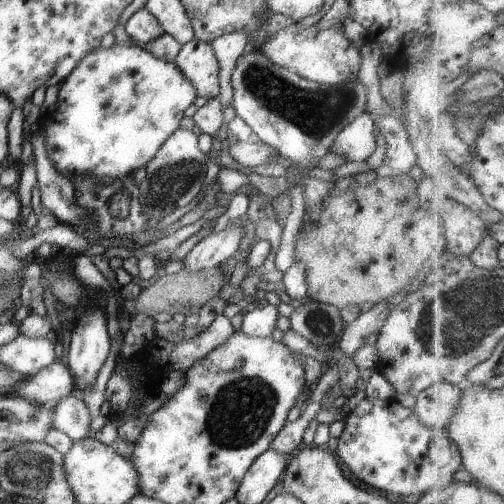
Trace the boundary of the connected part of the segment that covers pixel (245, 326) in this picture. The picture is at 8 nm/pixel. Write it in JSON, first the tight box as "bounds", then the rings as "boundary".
{"bounds":[237,301,278,337],"boundary":[[[263,301],[262,308],[253,305],[243,315],[243,320],[237,329],[252,337],[270,337],[274,329],[277,328],[278,318],[278,307]]]}

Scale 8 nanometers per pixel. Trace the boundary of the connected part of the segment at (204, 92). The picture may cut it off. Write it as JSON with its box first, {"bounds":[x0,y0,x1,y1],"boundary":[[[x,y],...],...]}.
{"bounds":[173,37,220,102],"boundary":[[[194,37],[182,46],[173,62],[180,73],[194,86],[198,97],[204,97],[208,102],[219,96],[220,62],[210,43]]]}

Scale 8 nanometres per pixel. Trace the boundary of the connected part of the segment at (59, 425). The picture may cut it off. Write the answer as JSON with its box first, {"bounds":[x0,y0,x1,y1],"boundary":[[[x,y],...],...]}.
{"bounds":[52,395,92,442],"boundary":[[[68,395],[61,398],[56,404],[56,410],[52,416],[52,426],[76,442],[76,440],[88,437],[90,420],[92,420],[92,416],[83,399]]]}

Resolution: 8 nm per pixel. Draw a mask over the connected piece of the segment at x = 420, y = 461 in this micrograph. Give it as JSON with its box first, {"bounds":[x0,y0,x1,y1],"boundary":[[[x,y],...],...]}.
{"bounds":[336,394,465,501],"boundary":[[[366,394],[352,410],[344,415],[343,422],[344,428],[339,436],[336,456],[342,458],[342,462],[346,462],[352,468],[351,477],[362,478],[366,484],[374,486],[374,490],[389,497],[412,501],[414,494],[418,494],[414,496],[414,499],[417,499],[430,488],[436,488],[436,486],[444,488],[458,470],[465,470],[463,454],[459,446],[450,438],[448,430],[424,426],[411,404],[405,399],[394,398],[388,401]]]}

